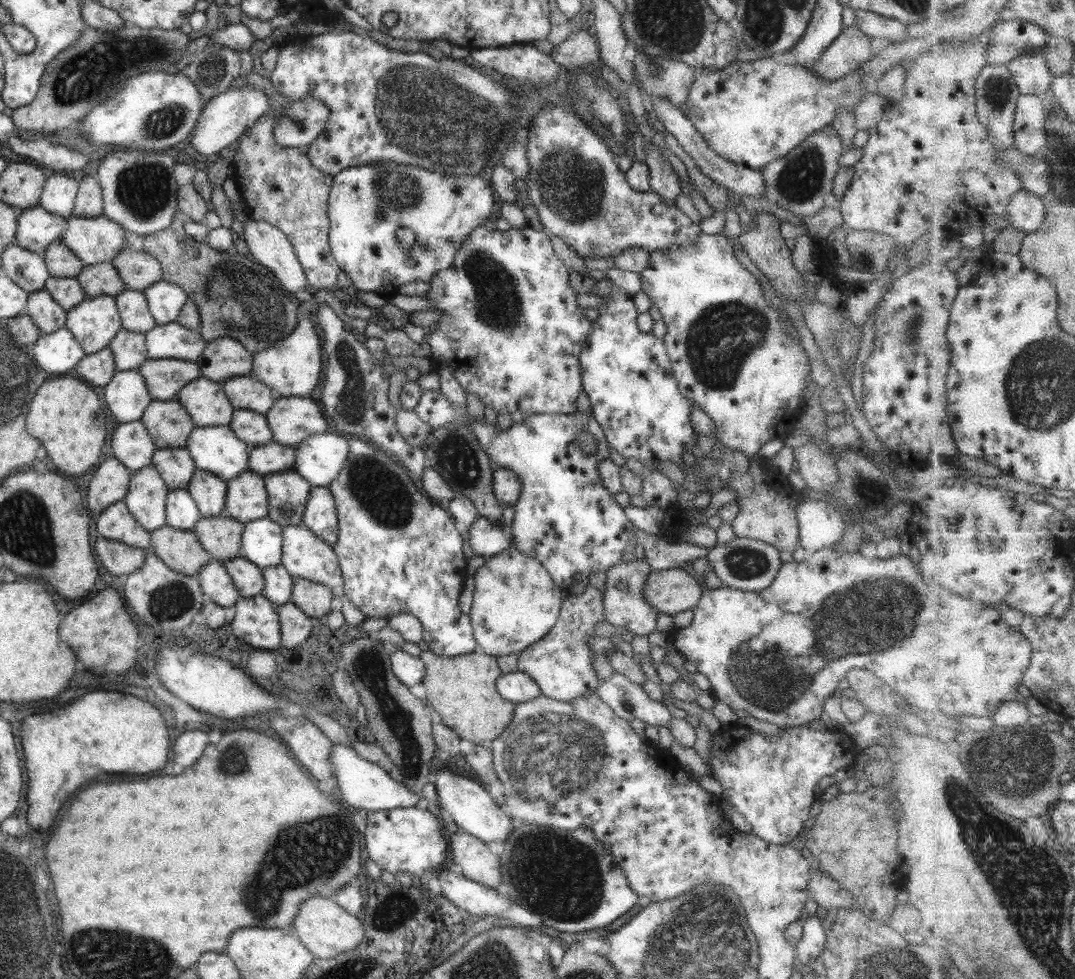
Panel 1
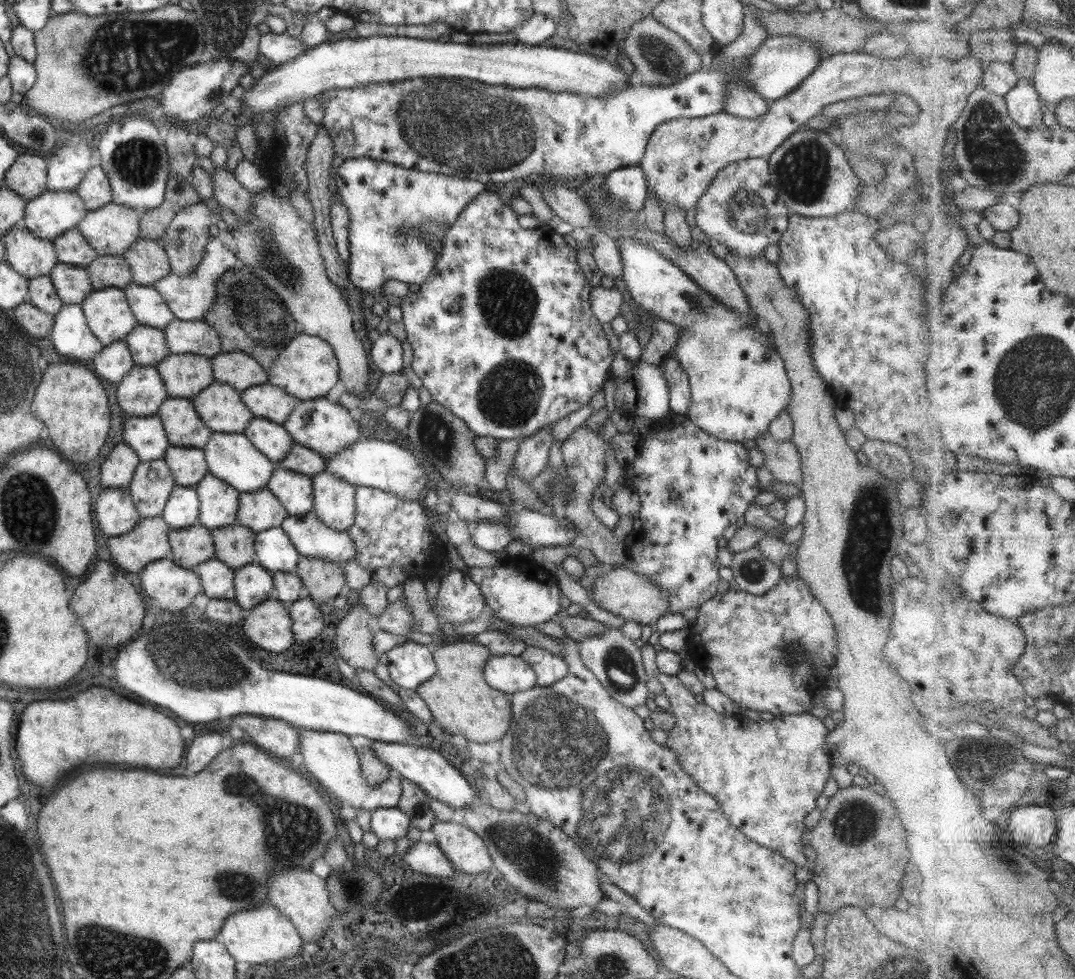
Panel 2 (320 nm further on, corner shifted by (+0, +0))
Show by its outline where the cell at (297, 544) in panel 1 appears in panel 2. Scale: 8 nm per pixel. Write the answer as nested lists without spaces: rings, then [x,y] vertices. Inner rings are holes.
[[[312,512],[287,516],[280,527],[300,556],[340,565],[353,559],[353,542],[349,540],[347,531],[332,530]]]

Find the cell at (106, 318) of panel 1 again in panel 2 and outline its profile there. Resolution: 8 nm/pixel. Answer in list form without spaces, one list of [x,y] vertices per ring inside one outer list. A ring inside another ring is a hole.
[[[117,287],[92,290],[80,307],[89,330],[103,347],[123,340],[138,324],[124,291]]]

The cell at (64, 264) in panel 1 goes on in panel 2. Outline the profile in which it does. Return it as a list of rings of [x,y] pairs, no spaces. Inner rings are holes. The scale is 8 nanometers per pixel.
[[[78,228],[61,233],[52,240],[54,251],[59,263],[74,267],[86,267],[98,254],[89,246],[89,243],[81,236]]]

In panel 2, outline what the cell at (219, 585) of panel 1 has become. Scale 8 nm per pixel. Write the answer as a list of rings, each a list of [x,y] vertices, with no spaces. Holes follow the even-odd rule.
[[[210,559],[201,562],[194,571],[200,578],[202,594],[206,597],[216,600],[234,599],[233,572],[225,564]]]

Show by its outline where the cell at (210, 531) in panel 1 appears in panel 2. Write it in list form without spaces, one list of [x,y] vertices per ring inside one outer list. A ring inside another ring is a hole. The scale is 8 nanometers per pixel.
[[[233,522],[211,531],[214,559],[229,569],[255,563],[254,533],[246,526]]]

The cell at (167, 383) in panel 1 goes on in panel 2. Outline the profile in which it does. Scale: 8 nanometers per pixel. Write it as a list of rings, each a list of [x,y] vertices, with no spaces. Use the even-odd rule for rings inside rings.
[[[171,354],[155,366],[167,394],[192,400],[213,381],[210,357],[198,354]]]

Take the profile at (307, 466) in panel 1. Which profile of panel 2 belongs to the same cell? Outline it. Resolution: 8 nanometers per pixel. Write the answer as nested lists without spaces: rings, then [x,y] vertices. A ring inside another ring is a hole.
[[[359,438],[351,446],[342,448],[333,458],[326,460],[323,471],[341,477],[345,482],[357,486],[377,488],[389,492],[401,500],[420,502],[425,494],[427,475],[417,458],[394,441]]]

